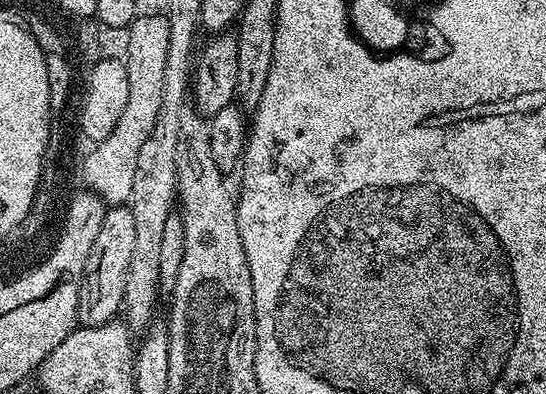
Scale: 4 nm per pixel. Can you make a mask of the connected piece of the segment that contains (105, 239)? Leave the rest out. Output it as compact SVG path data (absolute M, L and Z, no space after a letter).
M127 204L108 207L103 214L101 231L93 241L93 250L85 258L83 292L77 298L77 321L92 328L107 324L120 315L125 298L125 274L129 274L129 253L133 250L133 214Z

